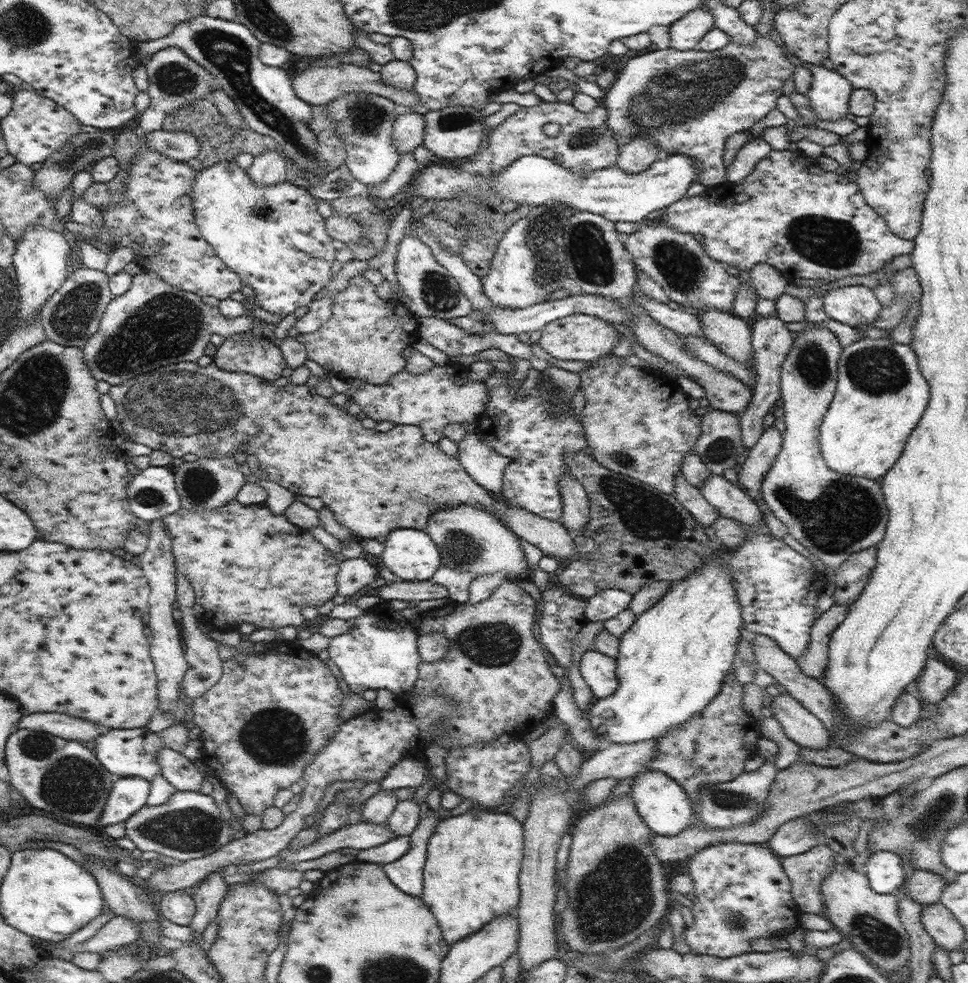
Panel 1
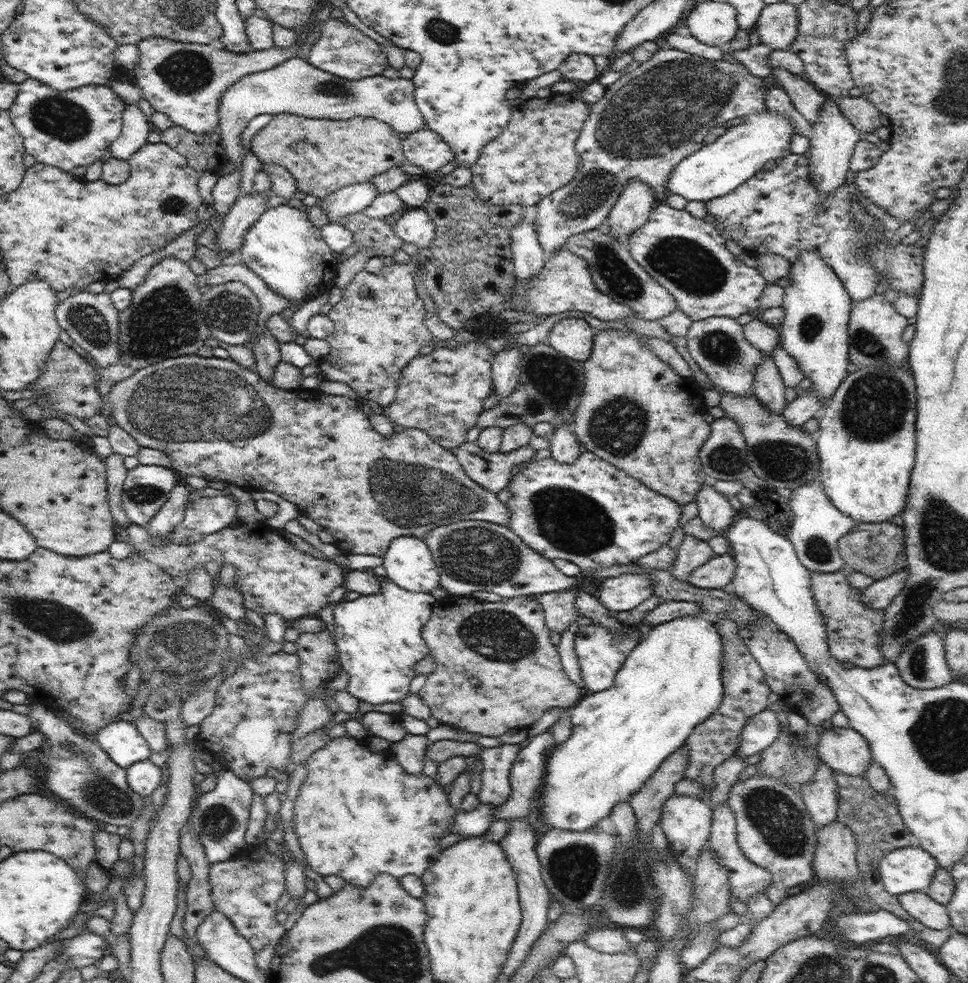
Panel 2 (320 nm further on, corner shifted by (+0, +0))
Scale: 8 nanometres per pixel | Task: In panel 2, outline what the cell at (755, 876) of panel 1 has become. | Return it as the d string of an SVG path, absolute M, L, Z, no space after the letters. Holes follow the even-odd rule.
M728 803L720 804L713 809L712 829L710 829L710 839L707 844L715 852L715 857L727 868L730 879L731 896L740 902L745 902L751 896L767 890L771 876L770 873L761 866L754 864L746 858L737 843L737 822L734 812Z

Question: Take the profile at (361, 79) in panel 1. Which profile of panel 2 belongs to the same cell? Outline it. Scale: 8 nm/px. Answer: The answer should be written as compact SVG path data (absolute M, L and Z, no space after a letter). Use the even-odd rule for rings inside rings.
M328 19L321 27L319 39L310 48L308 62L319 70L334 74L344 80L358 81L376 75L382 75L389 65L387 54L381 44L366 36L358 28L344 19Z

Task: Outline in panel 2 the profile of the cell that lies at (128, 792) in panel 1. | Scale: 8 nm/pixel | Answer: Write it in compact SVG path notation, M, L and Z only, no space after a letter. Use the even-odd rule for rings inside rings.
M149 758L134 762L127 768L127 783L130 788L141 797L151 796L163 780L165 771L156 766Z

